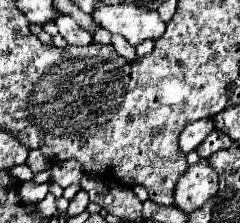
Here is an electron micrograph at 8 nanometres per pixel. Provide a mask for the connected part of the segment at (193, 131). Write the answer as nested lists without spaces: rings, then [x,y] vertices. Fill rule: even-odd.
[[[198,120],[198,122],[192,122],[190,126],[186,126],[180,134],[180,148],[182,152],[192,152],[196,150],[204,138],[214,130],[214,122],[212,120]]]

